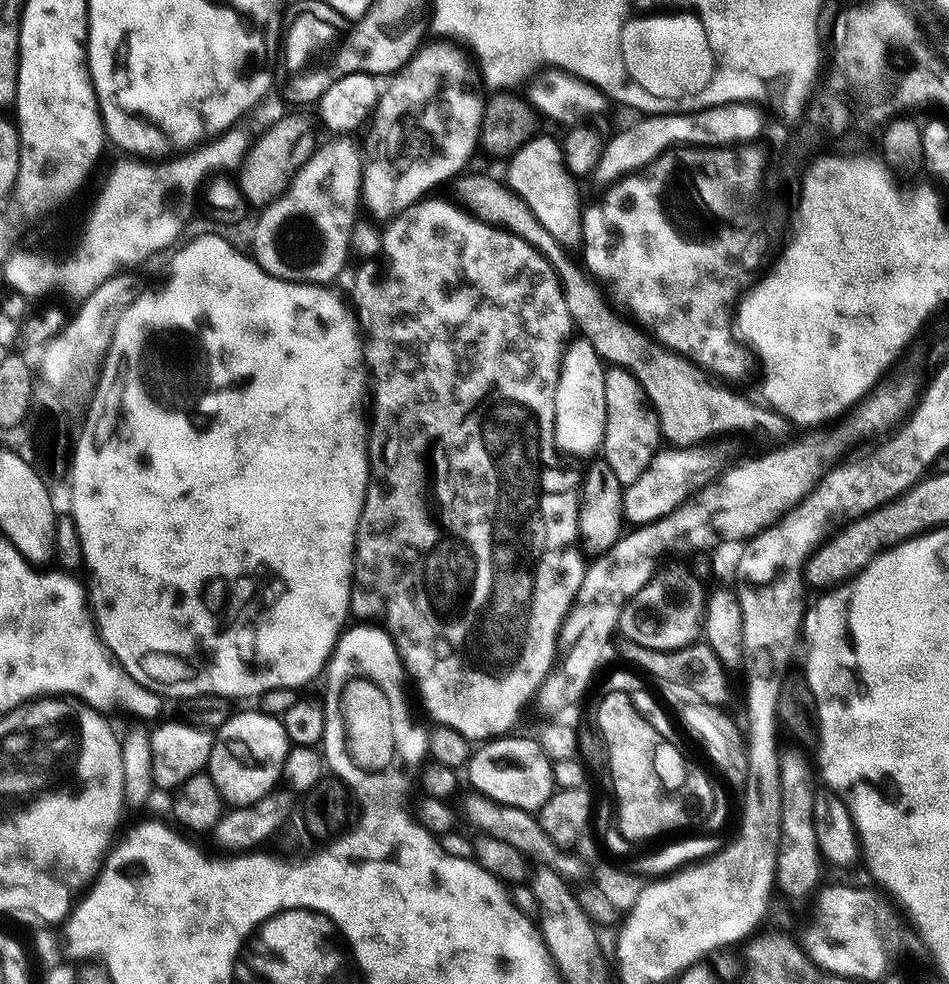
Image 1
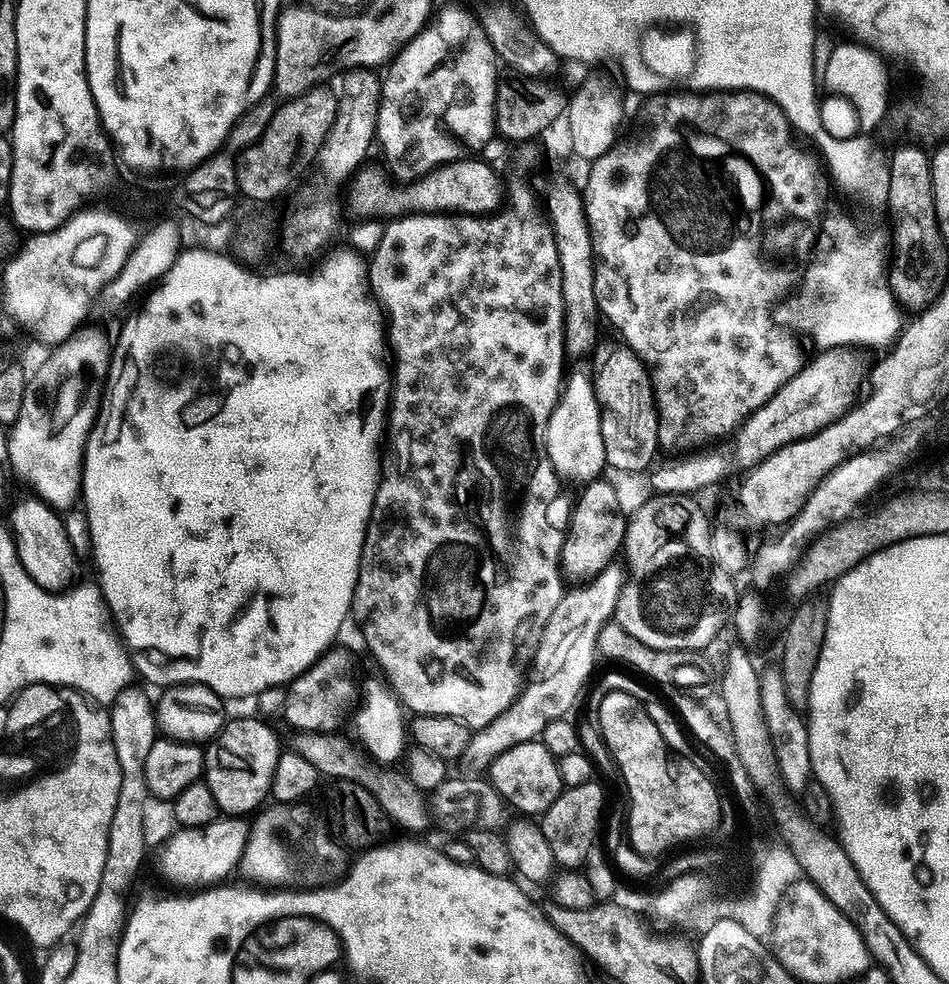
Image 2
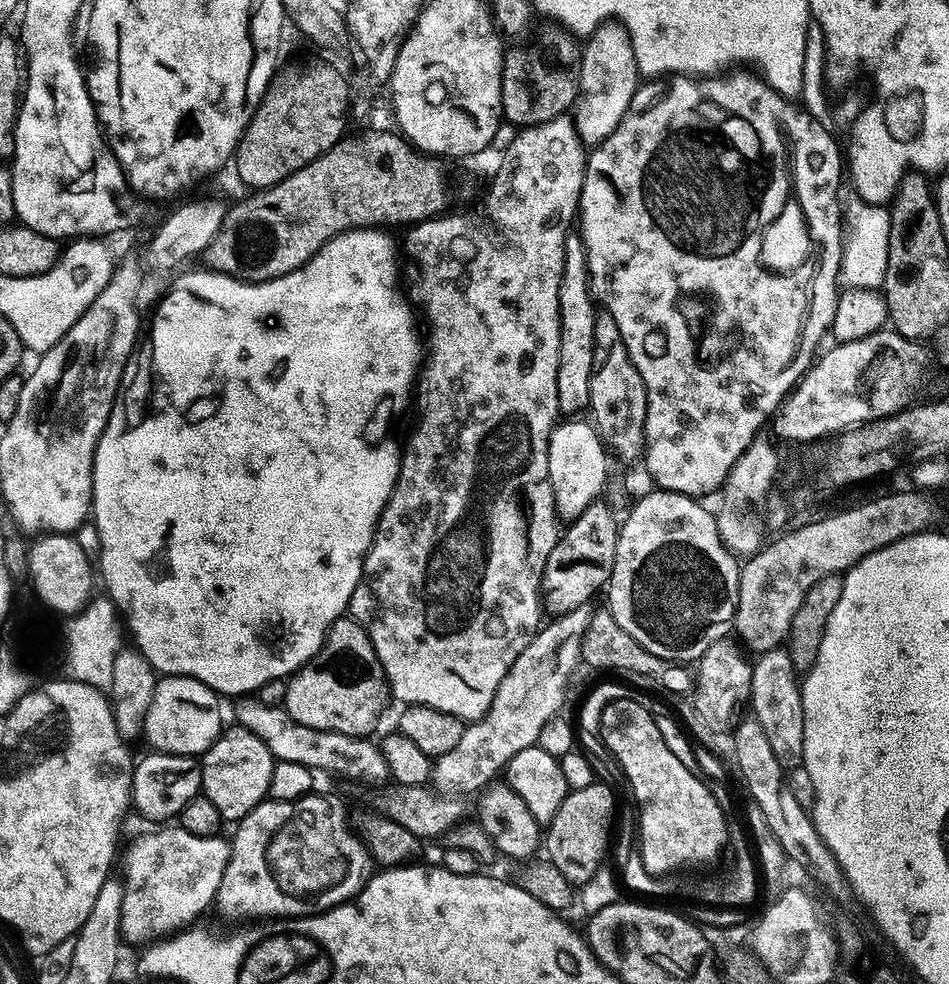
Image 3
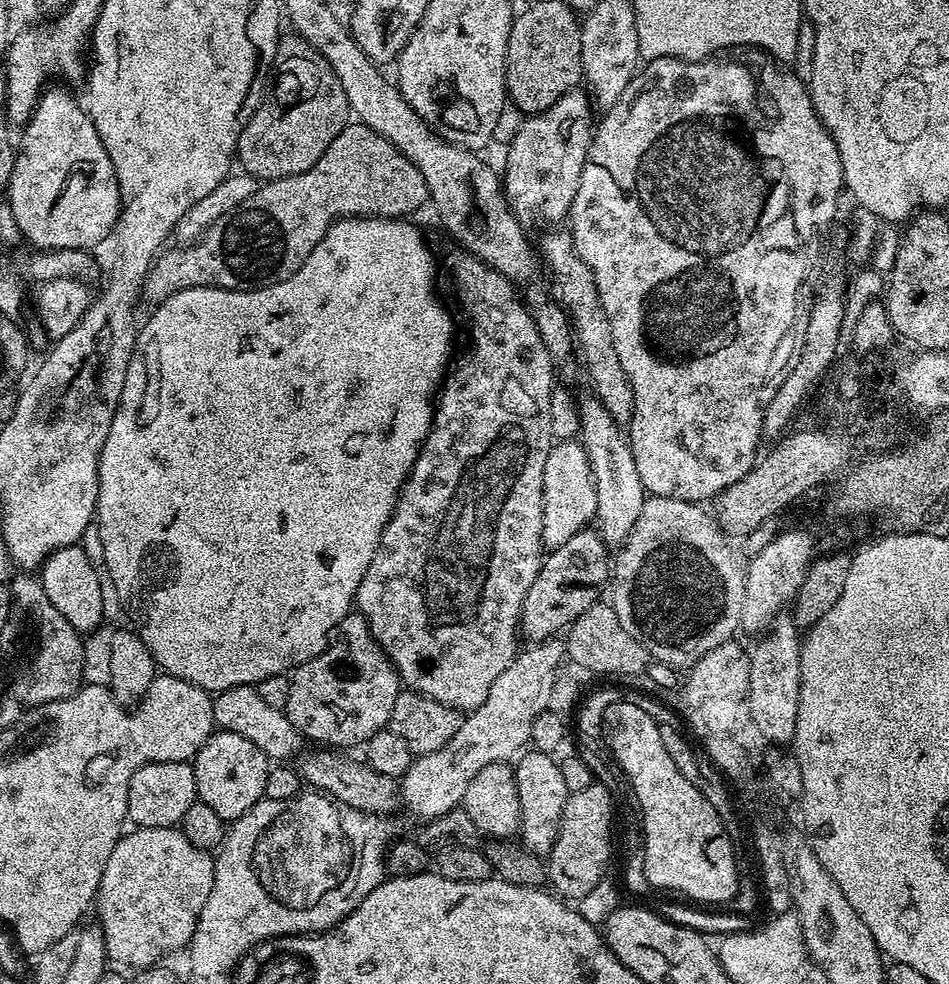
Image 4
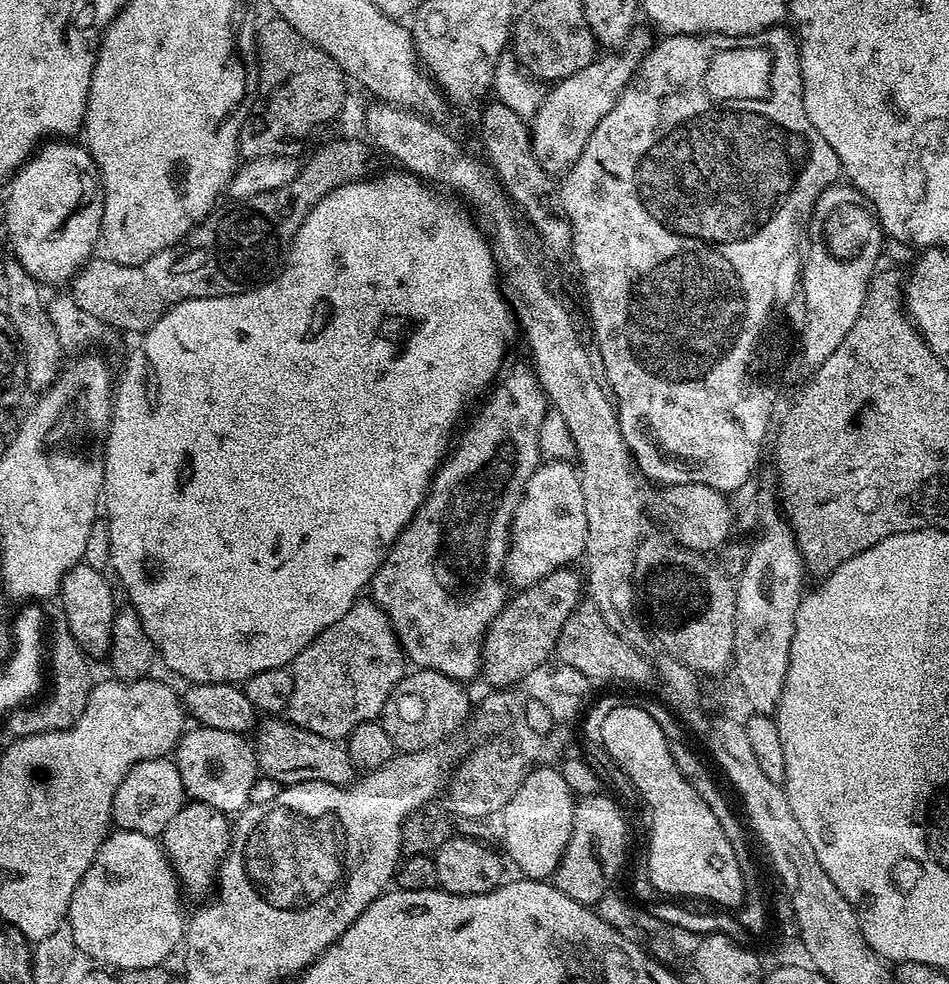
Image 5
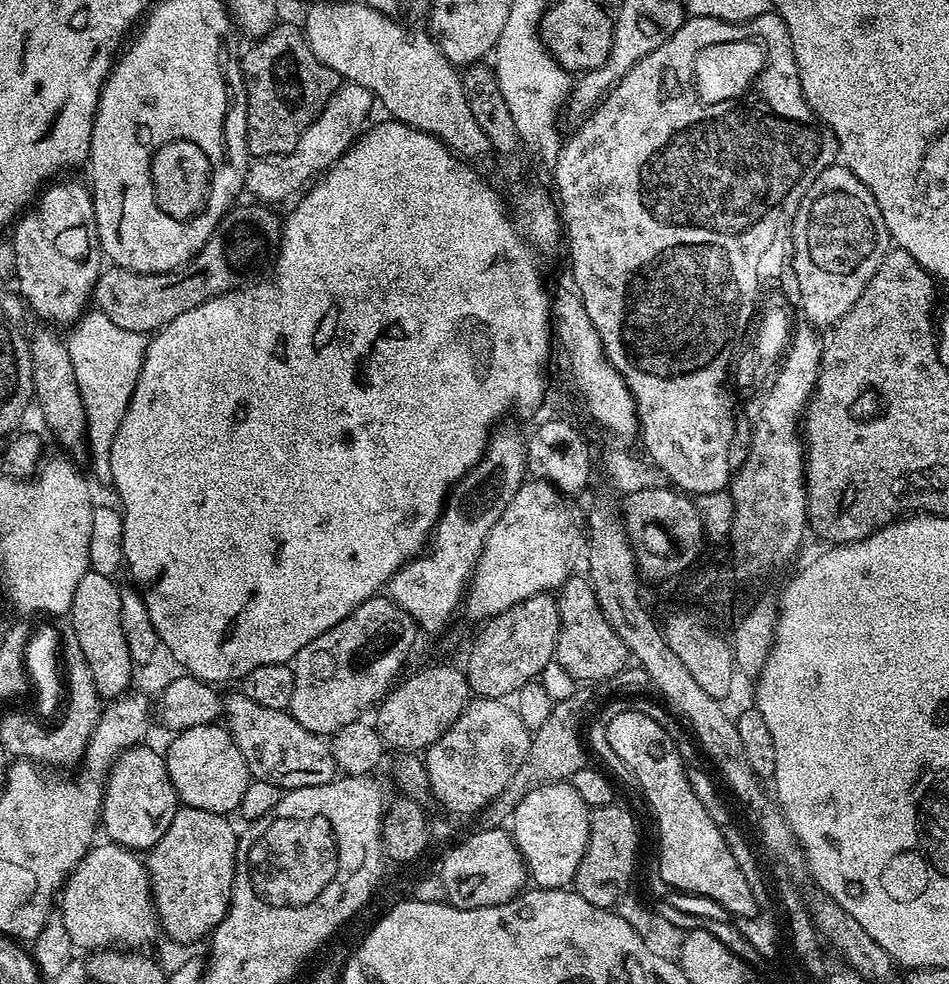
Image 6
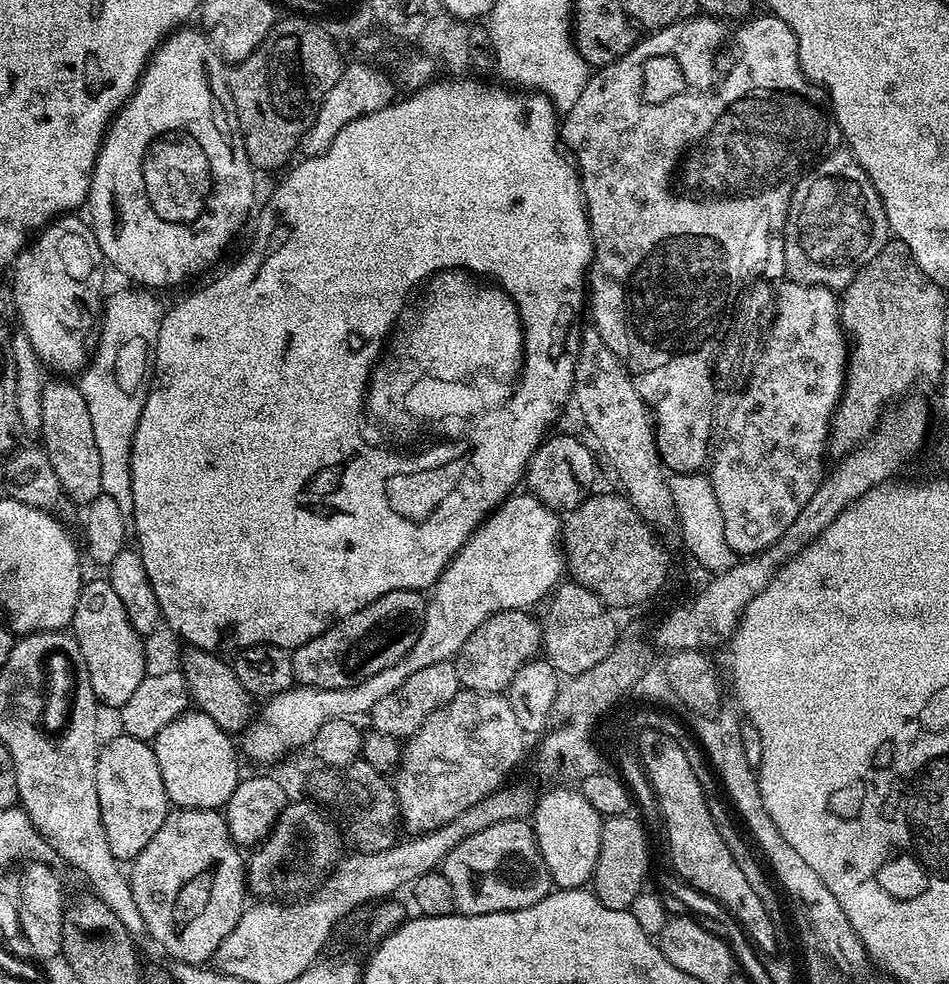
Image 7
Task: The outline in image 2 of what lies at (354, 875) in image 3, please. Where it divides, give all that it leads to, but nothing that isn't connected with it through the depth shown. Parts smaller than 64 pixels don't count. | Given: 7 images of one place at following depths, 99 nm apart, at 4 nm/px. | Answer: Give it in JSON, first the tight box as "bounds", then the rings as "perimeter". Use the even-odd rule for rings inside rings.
{"bounds":[238,803,336,886],"perimeter":[[[273,803],[271,807],[255,817],[256,824],[254,820],[238,865],[239,871],[254,879],[251,881],[266,886],[316,886],[327,881],[324,879],[336,860],[334,836],[332,841],[331,834],[316,821],[310,809],[304,808],[303,803]]]}

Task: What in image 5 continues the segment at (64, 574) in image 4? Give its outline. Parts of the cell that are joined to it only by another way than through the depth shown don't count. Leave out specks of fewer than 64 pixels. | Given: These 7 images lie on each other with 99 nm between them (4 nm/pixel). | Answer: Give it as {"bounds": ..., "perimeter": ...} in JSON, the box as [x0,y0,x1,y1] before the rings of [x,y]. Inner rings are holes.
{"bounds":[58,562,118,658],"perimeter":[[[81,562],[75,564],[60,583],[58,608],[66,614],[66,622],[70,626],[70,634],[74,634],[77,649],[89,658],[107,657],[112,650],[112,627],[118,603],[112,593],[113,581],[108,581],[106,576],[103,571]]]}

